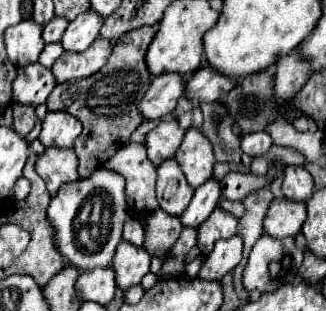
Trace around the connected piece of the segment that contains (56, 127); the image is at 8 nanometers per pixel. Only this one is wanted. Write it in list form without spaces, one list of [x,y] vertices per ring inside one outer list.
[[[49,111],[43,119],[39,141],[45,147],[73,147],[81,131],[83,131],[83,125],[79,119],[63,111]]]

